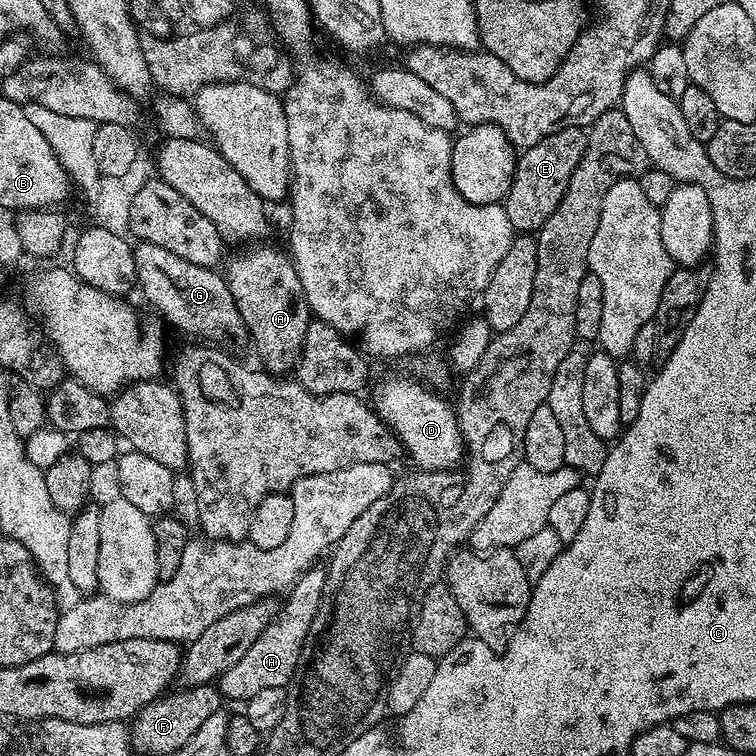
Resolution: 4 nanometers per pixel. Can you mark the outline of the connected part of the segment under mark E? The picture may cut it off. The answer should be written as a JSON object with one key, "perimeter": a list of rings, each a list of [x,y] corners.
{"perimeter":[[[585,129],[554,130],[554,134],[546,134],[542,142],[534,142],[534,146],[519,153],[510,190],[502,201],[512,229],[520,234],[535,234],[546,218],[558,210],[558,202],[562,202],[562,194],[566,194],[566,186],[570,186],[570,174],[574,174],[574,166],[578,166],[578,162],[582,162],[582,154],[586,154],[587,141]]]}

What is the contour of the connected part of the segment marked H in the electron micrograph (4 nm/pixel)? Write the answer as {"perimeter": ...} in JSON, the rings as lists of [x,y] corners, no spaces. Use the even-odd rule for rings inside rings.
{"perimeter":[[[313,566],[304,572],[283,597],[284,604],[282,600],[276,616],[270,622],[270,626],[262,630],[258,642],[254,642],[254,646],[250,646],[250,650],[242,654],[242,662],[234,662],[234,666],[230,666],[230,670],[226,670],[220,677],[218,687],[225,701],[247,702],[254,694],[258,694],[258,690],[287,688],[291,684],[304,643],[313,635],[312,624],[320,612],[320,599],[324,593],[324,573],[325,569],[320,566]]]}

